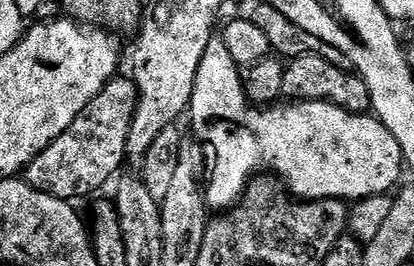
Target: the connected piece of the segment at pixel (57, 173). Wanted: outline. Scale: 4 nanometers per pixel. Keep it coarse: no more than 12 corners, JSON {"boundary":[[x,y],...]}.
{"boundary":[[112,78],[24,181],[65,200],[121,173],[135,82]]}

